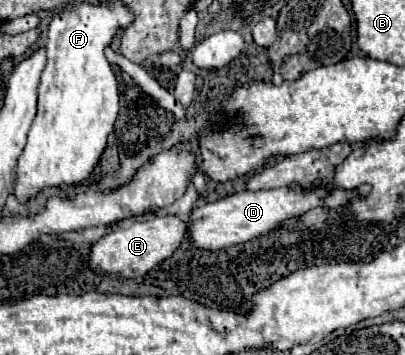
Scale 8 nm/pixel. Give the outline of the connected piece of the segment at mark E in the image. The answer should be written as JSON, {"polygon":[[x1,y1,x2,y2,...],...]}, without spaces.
{"polygon":[[153,215,153,217,133,219,131,223,125,223,109,231,105,237,93,243,91,267,95,271,115,273,121,277,141,277,153,267,157,267,163,259,171,257,181,247,185,237,187,237,187,223,181,221,177,215]]}

